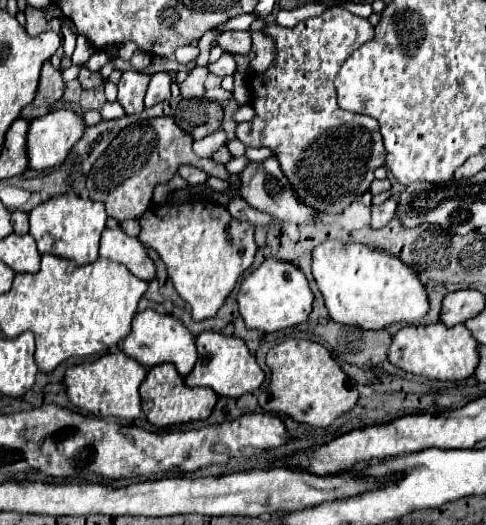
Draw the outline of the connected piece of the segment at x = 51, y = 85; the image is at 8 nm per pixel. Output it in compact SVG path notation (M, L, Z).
M45 61L43 67L41 67L37 95L27 107L23 107L21 117L27 119L27 121L45 117L51 111L53 103L63 95L63 89L65 89L65 81L61 77L61 71L55 69L49 61Z

